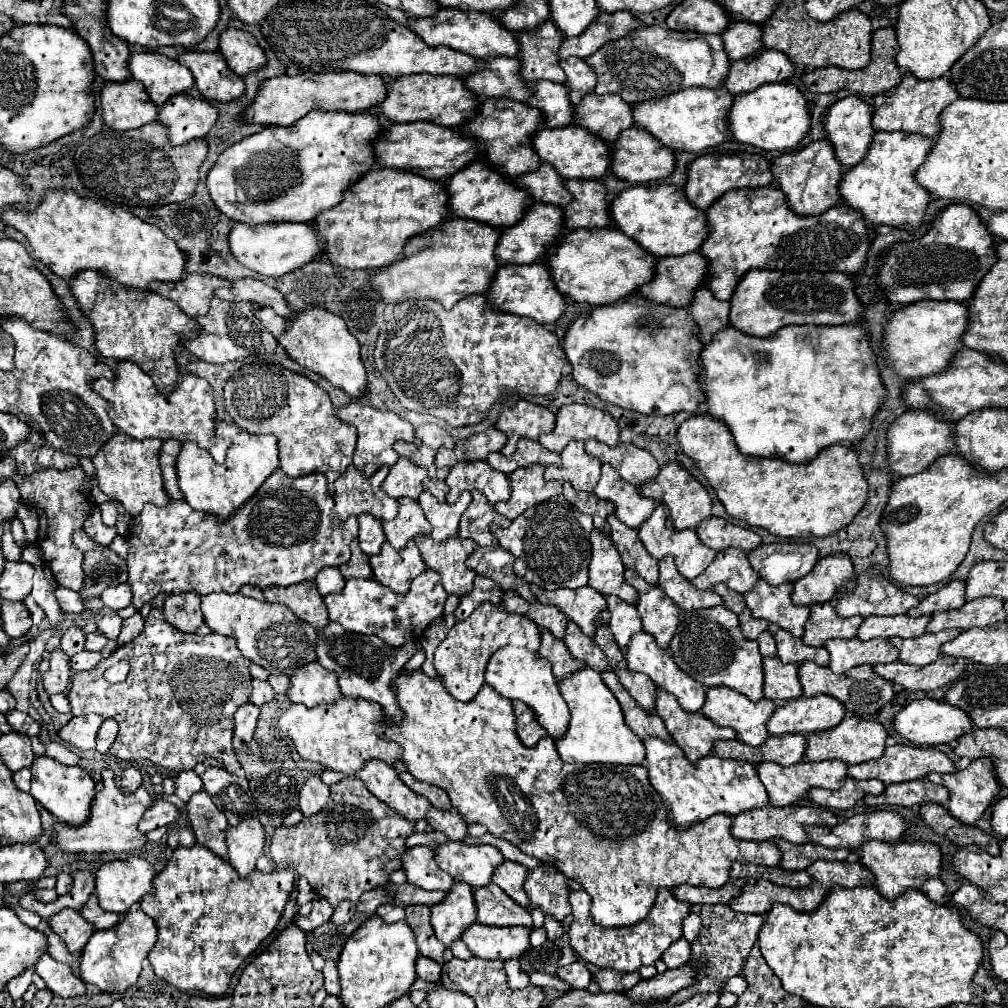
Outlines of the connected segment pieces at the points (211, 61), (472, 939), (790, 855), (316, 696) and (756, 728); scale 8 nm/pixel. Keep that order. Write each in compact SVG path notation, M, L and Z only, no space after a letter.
M189 51L181 53L177 61L193 73L195 85L199 87L205 99L229 103L237 101L237 97L243 97L245 93L243 79L227 67L225 57L219 51L215 53Z
M473 923L463 931L461 941L475 957L507 961L519 957L529 947L529 929Z
M773 839L773 843L781 851L781 867L787 871L801 871L807 869L813 861L825 859L825 861L845 861L849 857L849 849L829 849L823 845L813 845L813 843L803 843L795 845L783 839Z
M309 663L289 677L287 697L291 703L303 703L311 707L335 701L335 697L341 697L341 689L335 673L323 669L319 663Z
M709 687L701 713L705 717L709 717L717 725L735 729L739 741L743 739L747 745L755 745L757 747L757 745L763 743L763 739L769 737L769 733L767 733L767 721L769 721L771 713L775 711L775 707L777 707L775 701L771 701L767 697L763 697L763 699L759 699L759 701L753 703L751 699L743 697L741 693L737 693L737 691L729 689L729 687Z

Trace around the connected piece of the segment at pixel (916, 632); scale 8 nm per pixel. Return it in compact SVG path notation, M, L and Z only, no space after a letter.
M871 615L863 619L857 631L857 639L891 639L891 637L919 637L925 633L925 627L931 617L909 617L909 615L893 615L893 617L879 617Z

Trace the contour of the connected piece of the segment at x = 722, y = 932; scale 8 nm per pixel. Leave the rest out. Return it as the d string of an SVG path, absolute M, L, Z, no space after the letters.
M719 903L701 905L699 917L701 917L701 931L699 931L699 937L691 945L691 959L687 961L687 965L691 965L697 971L695 981L687 989L681 989L675 995L671 995L669 999L665 999L663 1005L677 1005L699 993L719 993L723 989L723 985L727 983L727 979L731 979L743 971L749 951L757 943L757 933L763 925L761 915L733 913L731 909L727 909L727 905L719 905Z

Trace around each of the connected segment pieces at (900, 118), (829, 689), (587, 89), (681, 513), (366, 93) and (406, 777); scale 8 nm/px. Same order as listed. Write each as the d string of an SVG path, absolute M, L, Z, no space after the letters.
M905 73L903 81L893 89L887 101L879 109L875 109L873 127L877 131L907 131L907 133L923 133L935 137L937 133L941 133L941 125L939 125L941 111L957 97L959 93L953 89L947 77L923 81L913 77L913 73Z
M803 661L797 671L799 671L803 695L825 693L825 695L837 697L845 705L845 709L849 713L855 713L855 715L871 715L877 709L881 709L881 705L889 703L893 697L893 683L879 679L879 675L875 675L871 665L859 665L859 667L843 673L843 675L837 675L837 673L831 673L829 667L819 667L813 661Z
M569 57L561 61L561 67L567 75L567 87L571 89L571 103L579 105L581 99L595 89L597 75L595 71L587 65L585 59L579 57Z
M677 461L665 463L659 469L659 475L651 483L643 483L639 493L645 497L653 497L657 503L667 505L675 529L691 529L691 527L695 529L703 519L711 515L711 497L707 489L689 471L685 471Z
M355 71L339 73L301 73L279 75L263 81L255 101L243 111L243 121L261 125L293 125L309 111L363 111L381 103L387 95L387 79L383 75L363 75Z
M401 773L399 777L401 777L401 781L403 781L409 789L413 789L415 793L427 797L427 799L431 801L431 805L435 805L435 807L451 807L449 797L447 797L447 793L445 793L441 787L431 785L431 783L423 783L423 781L415 779L411 773Z

